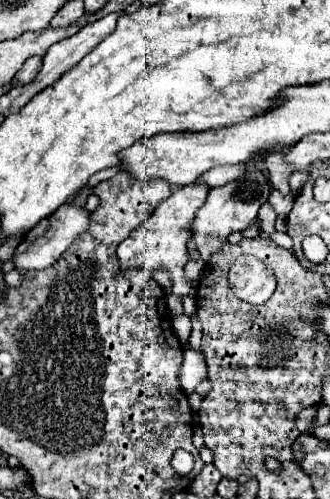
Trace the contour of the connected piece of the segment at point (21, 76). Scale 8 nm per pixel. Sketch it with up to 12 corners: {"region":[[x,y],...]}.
{"region":[[30,57],[16,73],[18,85],[34,81],[42,69],[42,57]]}

